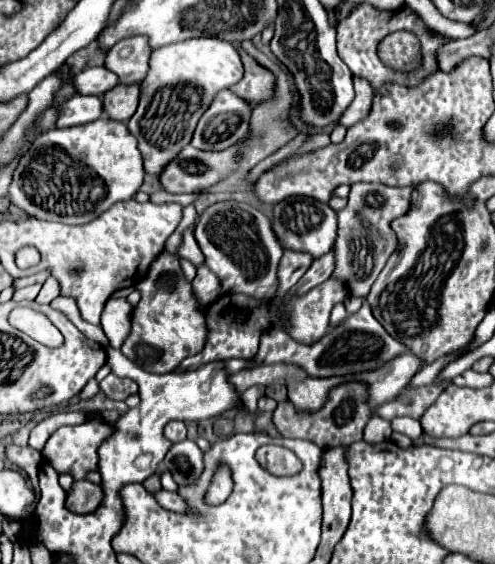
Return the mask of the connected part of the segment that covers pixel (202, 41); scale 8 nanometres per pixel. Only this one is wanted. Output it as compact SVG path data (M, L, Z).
M197 37L173 45L157 47L151 55L149 73L141 83L141 99L135 115L129 119L129 129L139 141L145 171L159 177L163 169L191 141L201 115L221 89L229 89L243 77L239 51L221 39Z

